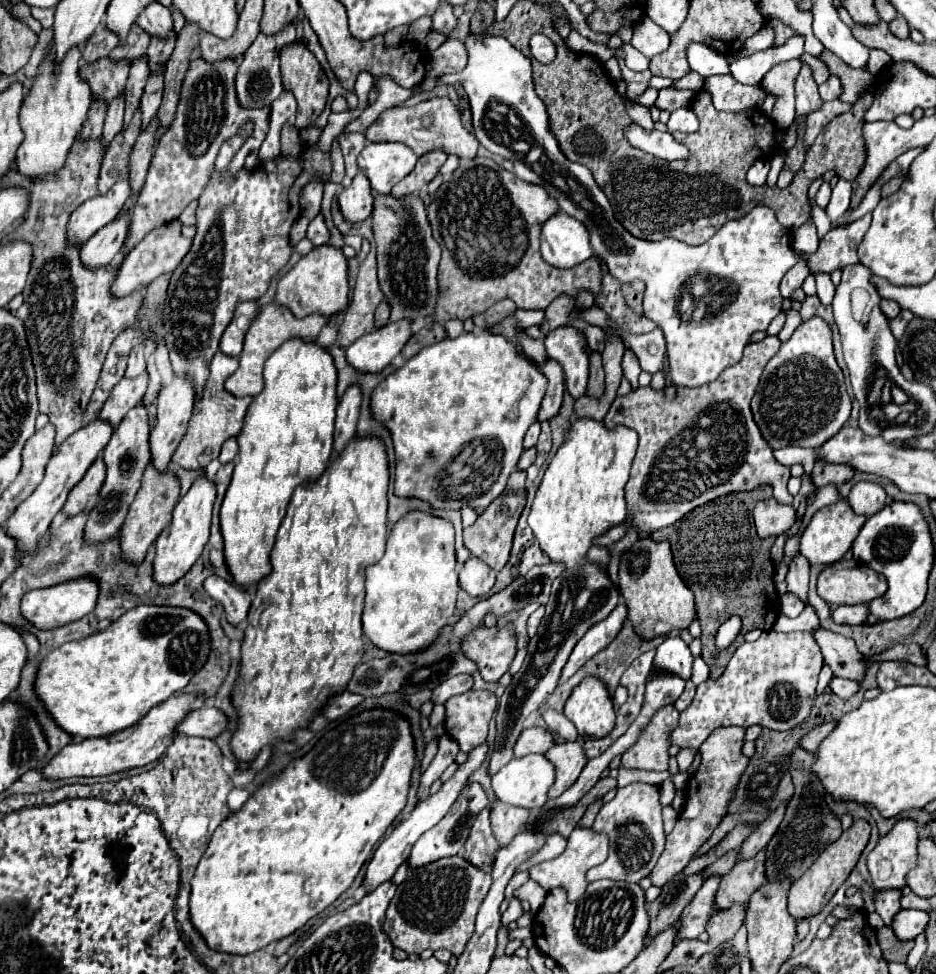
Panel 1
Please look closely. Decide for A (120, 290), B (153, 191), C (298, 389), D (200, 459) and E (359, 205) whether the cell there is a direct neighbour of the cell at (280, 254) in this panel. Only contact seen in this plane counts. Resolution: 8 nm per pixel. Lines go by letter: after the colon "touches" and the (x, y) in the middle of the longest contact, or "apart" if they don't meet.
A: touches (183, 256)
B: touches (206, 185)
C: apart
D: touches (207, 374)
E: apart

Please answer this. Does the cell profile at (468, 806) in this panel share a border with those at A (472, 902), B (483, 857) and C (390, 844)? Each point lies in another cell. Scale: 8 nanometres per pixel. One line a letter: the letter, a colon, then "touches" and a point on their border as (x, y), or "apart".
A: touches (435, 860)
B: touches (471, 826)
C: touches (436, 824)

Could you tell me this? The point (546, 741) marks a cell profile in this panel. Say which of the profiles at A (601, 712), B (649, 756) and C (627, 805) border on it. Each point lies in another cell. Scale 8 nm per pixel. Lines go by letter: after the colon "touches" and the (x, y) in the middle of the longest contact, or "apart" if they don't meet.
A: apart
B: apart
C: apart

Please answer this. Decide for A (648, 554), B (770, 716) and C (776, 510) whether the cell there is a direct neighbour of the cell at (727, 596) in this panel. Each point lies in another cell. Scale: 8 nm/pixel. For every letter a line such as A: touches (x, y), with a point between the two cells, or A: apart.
A: touches (678, 571)
B: touches (727, 664)
C: touches (757, 503)

